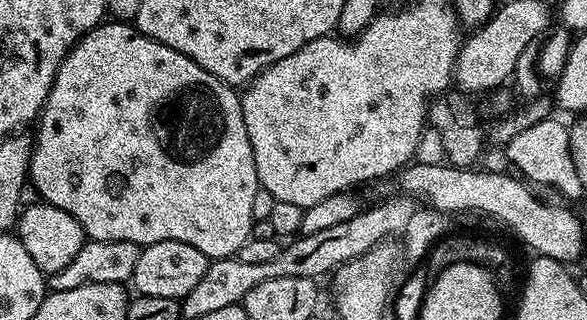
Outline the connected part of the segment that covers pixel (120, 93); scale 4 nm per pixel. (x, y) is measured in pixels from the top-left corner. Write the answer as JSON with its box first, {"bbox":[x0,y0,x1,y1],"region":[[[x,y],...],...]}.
{"bbox":[27,20,259,260],"region":[[[109,20],[95,29],[89,31],[72,50],[69,51],[67,57],[61,62],[61,66],[57,69],[57,75],[53,81],[51,92],[47,96],[45,105],[39,115],[39,121],[36,123],[37,134],[35,133],[35,141],[33,144],[33,155],[29,160],[29,173],[27,175],[31,186],[37,189],[36,197],[40,201],[47,202],[55,208],[63,208],[63,212],[71,212],[71,216],[75,216],[75,220],[79,220],[79,224],[85,229],[86,235],[95,242],[134,242],[142,248],[162,242],[163,240],[179,240],[183,244],[191,244],[191,248],[199,248],[199,252],[203,252],[210,260],[220,258],[232,258],[237,253],[237,249],[246,245],[250,241],[252,232],[253,218],[251,214],[251,204],[254,203],[255,194],[259,189],[255,160],[252,156],[251,140],[247,136],[247,128],[243,124],[243,112],[241,111],[241,100],[238,91],[230,86],[227,82],[221,82],[215,76],[211,76],[211,72],[207,72],[203,68],[199,68],[199,64],[195,64],[195,60],[191,60],[187,56],[183,56],[179,52],[175,52],[175,48],[167,48],[163,44],[159,44],[155,40],[145,37],[136,25],[130,24],[125,20]]]}

